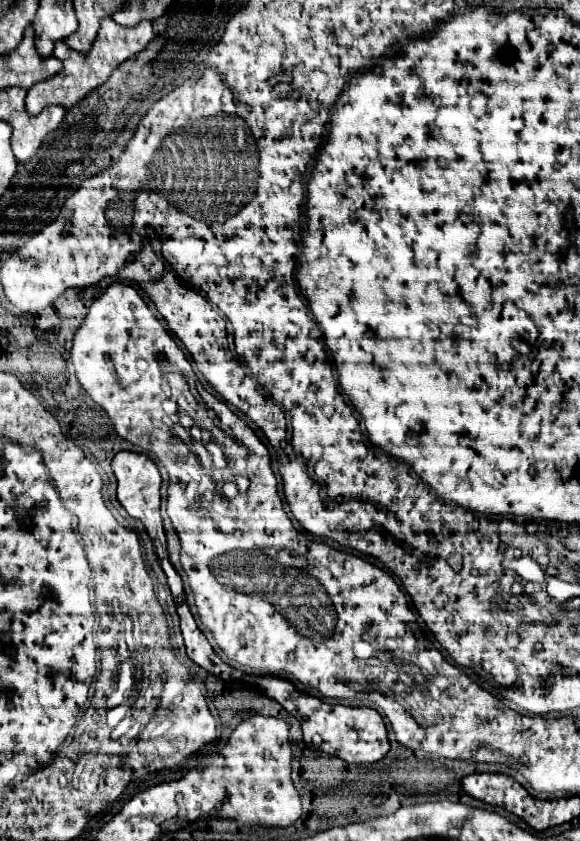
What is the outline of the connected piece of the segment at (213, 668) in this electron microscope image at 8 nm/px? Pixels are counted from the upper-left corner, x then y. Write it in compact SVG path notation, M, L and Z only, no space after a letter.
M182 601L178 603L178 615L180 615L180 627L182 627L182 635L184 635L184 643L186 643L186 653L188 657L200 665L202 669L218 675L222 681L232 681L232 671L230 667L214 653L212 645L208 643L208 639L204 637L204 633L198 629L188 603Z

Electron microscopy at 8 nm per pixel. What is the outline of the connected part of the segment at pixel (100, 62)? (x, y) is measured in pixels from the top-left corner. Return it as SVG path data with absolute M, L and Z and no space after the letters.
M106 17L100 25L100 33L98 33L90 53L74 53L74 49L70 49L64 41L58 41L58 45L54 49L54 57L58 57L64 63L64 69L58 75L54 75L52 79L40 81L28 89L26 111L30 115L38 115L46 105L62 105L62 107L70 109L72 105L82 101L88 91L100 87L122 61L140 53L152 41L152 37L154 37L154 31L152 31L150 21L140 21L134 27L122 27L112 17Z

